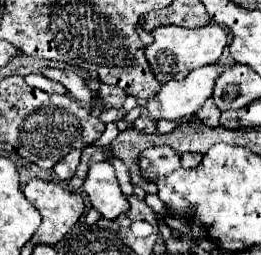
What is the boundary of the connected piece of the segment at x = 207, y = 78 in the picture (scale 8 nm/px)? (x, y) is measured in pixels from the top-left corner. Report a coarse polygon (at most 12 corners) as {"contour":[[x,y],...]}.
{"contour":[[213,64],[165,82],[145,104],[155,120],[195,114],[211,96]]}

